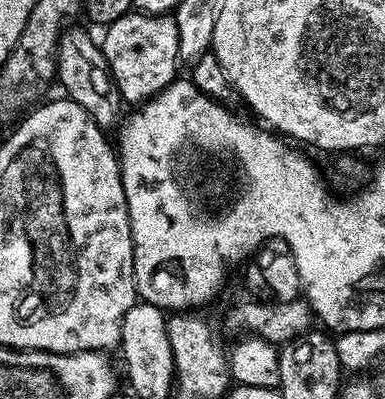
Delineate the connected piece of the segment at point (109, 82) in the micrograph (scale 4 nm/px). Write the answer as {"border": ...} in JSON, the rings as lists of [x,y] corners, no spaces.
{"border":[[[70,25],[63,30],[58,38],[58,53],[56,56],[56,79],[65,94],[76,105],[80,105],[96,121],[96,125],[103,129],[114,129],[119,126],[120,116],[123,114],[124,100],[110,76],[110,66],[104,57],[99,40],[93,39],[82,27]]]}

